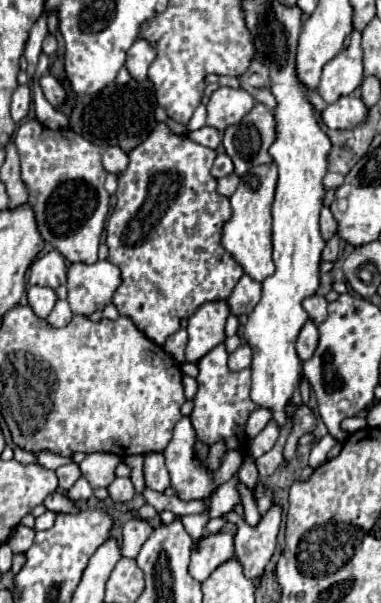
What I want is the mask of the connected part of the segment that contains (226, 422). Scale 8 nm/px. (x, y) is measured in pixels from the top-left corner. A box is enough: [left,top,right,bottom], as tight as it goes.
[190,344,256,450]

